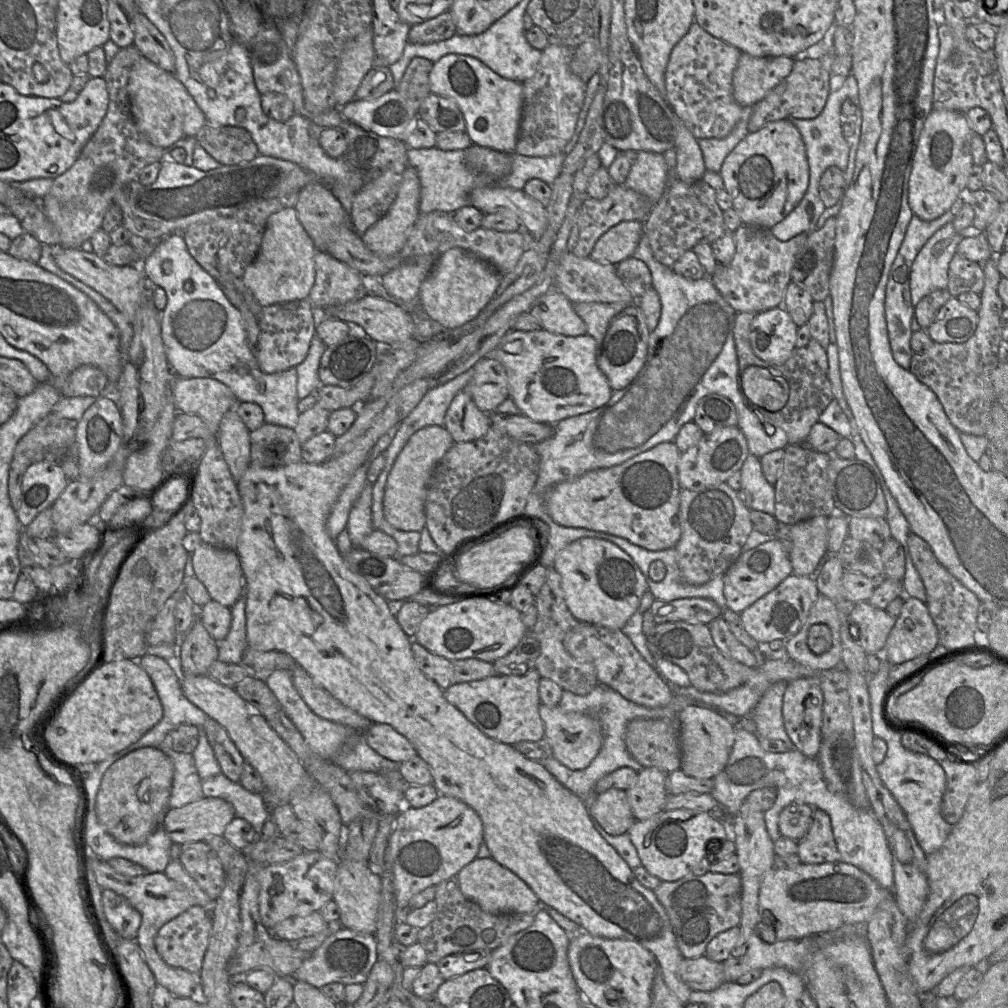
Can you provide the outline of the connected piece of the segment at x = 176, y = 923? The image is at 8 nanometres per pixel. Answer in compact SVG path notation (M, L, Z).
M194 904L160 928L155 937L155 947L169 965L198 974L202 968L211 930L212 920L208 909Z

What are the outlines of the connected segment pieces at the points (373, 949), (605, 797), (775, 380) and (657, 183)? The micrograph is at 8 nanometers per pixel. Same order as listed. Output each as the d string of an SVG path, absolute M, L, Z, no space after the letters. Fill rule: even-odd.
M345 927L333 930L326 940L307 958L291 976L293 980L307 982L317 988L329 983L344 985L363 984L378 959L375 935L354 931Z
M609 789L598 794L588 810L594 823L611 836L627 834L636 822L624 790Z
M749 366L739 380L747 397L770 412L780 411L788 401L786 379L772 375L766 368Z
M648 151L635 153L631 169L623 185L638 192L655 205L669 185L664 155Z

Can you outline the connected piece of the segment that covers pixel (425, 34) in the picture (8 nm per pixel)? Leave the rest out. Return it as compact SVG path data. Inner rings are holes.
M449 11L411 26L408 43L430 44L452 38L457 34L457 28Z

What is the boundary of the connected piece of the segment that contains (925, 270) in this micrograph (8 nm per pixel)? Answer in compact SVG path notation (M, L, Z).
M949 222L937 230L924 244L913 262L910 275L910 293L914 309L926 295L948 287L949 264L962 239L963 236L955 230L953 222Z

